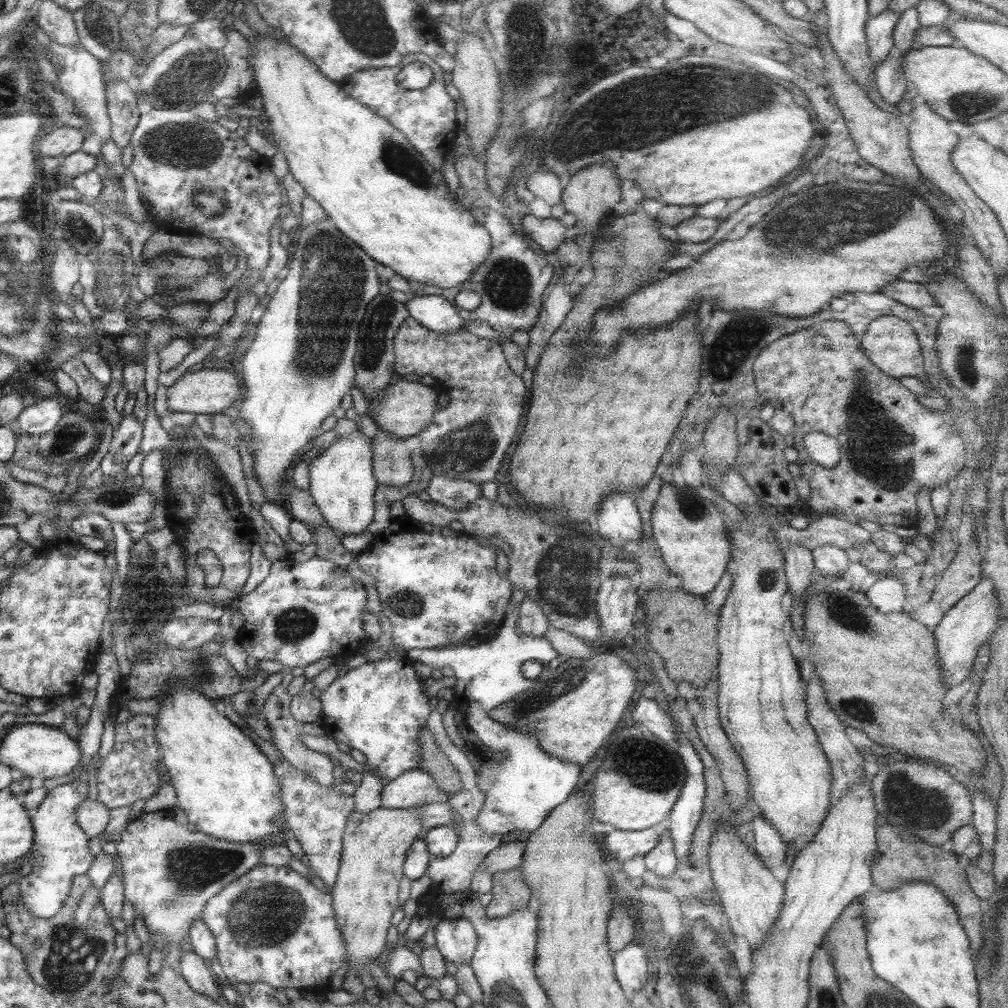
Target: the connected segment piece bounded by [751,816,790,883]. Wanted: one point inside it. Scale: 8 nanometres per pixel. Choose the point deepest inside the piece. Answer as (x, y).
(768, 844)

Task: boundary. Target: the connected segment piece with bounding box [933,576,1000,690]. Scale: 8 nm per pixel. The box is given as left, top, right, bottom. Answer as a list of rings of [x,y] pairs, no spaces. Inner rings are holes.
[[[983,576],[967,595],[944,613],[933,633],[936,639],[936,653],[940,659],[940,675],[944,679],[946,689],[954,688],[970,675],[978,650],[985,641],[992,638],[994,630],[998,628],[996,622],[999,617],[1000,605],[996,597],[996,589],[986,576]]]

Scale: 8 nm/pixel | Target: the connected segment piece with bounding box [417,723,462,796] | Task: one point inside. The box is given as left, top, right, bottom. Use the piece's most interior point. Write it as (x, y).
(433, 762)

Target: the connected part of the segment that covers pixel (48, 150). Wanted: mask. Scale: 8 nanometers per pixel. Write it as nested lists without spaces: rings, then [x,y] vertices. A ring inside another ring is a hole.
[[[61,126],[42,134],[39,139],[38,152],[41,158],[54,156],[63,158],[80,150],[85,134],[80,129]]]

